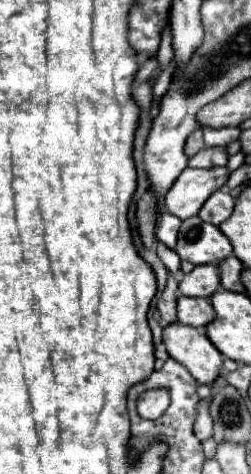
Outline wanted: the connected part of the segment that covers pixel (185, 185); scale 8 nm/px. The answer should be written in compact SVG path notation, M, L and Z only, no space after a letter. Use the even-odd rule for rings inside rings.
M185 168L165 194L165 210L181 220L197 216L201 204L217 192L229 178L229 170L221 168Z

